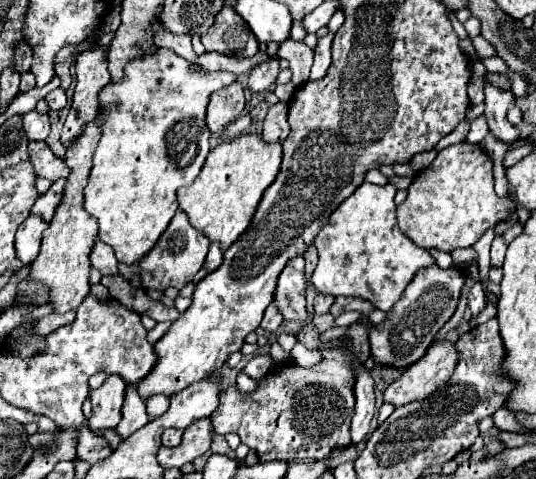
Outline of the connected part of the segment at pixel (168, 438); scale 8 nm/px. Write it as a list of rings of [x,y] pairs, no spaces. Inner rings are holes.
[[[169,428],[169,430],[165,430],[163,436],[161,436],[163,446],[167,446],[167,448],[179,446],[179,444],[181,444],[181,436],[183,436],[183,430],[179,430],[179,428]]]

